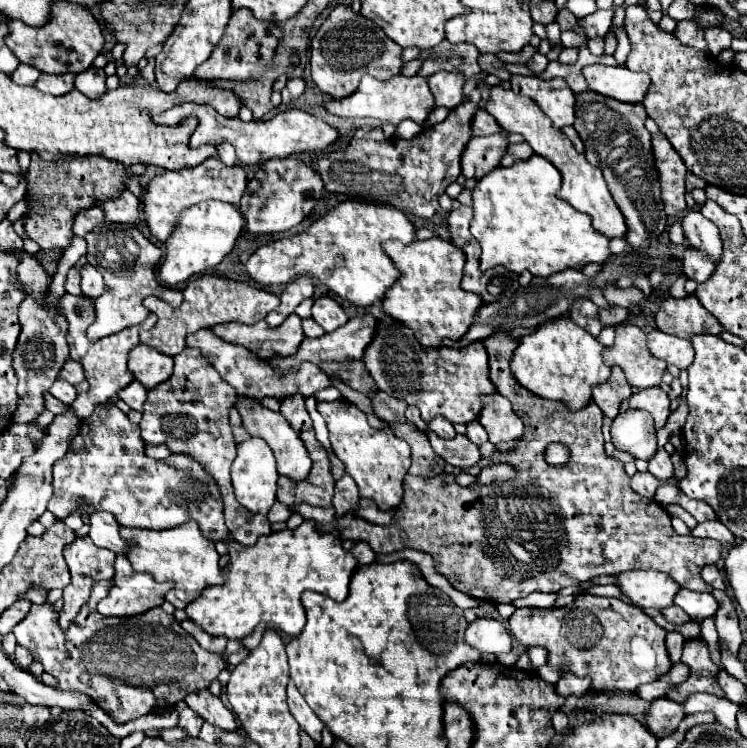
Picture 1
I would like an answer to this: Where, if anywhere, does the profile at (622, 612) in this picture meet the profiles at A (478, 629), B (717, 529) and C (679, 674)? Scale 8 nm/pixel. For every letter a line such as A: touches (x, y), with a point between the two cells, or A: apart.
A: touches (510, 632)
B: apart
C: touches (666, 672)

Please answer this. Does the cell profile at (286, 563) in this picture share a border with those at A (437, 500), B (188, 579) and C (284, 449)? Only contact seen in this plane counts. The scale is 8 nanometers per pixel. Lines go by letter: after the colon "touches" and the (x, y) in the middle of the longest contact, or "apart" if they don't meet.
A: touches (324, 532)
B: touches (206, 587)
C: apart

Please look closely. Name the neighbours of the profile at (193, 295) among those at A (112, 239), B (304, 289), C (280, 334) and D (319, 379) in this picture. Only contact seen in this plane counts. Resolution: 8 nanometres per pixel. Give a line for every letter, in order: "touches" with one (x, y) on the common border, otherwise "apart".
A: touches (167, 301)
B: touches (273, 309)
C: touches (238, 321)
D: touches (193, 332)

